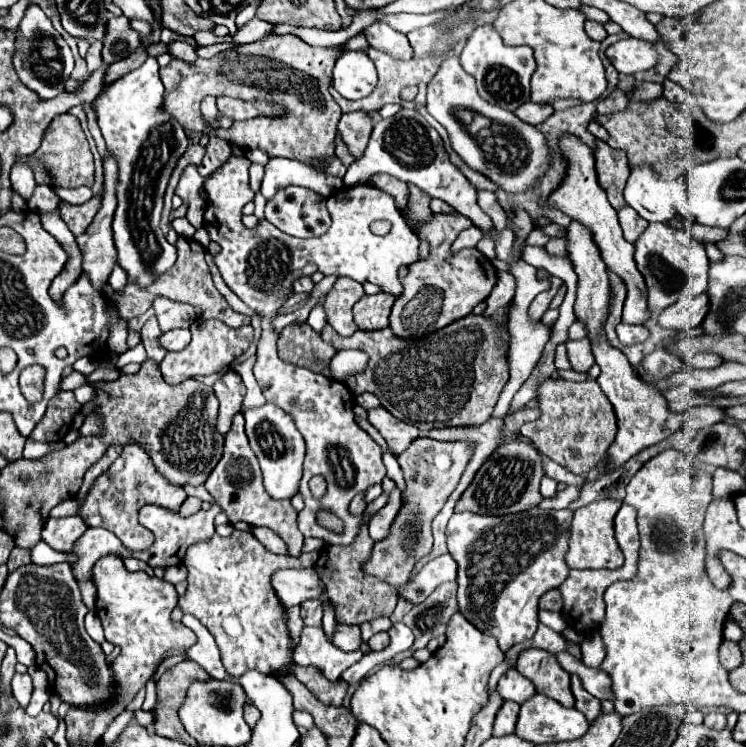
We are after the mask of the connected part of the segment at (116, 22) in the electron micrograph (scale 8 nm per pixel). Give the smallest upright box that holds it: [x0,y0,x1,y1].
[103,15,137,65]

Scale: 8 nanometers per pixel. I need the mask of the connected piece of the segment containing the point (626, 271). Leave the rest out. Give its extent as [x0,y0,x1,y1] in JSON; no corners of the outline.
[549,135,651,325]

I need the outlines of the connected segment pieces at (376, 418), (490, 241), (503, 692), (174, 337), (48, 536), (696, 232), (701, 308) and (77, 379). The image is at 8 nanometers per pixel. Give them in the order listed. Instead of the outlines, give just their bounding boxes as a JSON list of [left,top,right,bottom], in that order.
[[369,407,419,457],[476,236,497,260],[497,667,535,703],[159,329,191,351],[41,517,87,553],[691,223,727,243],[659,293,709,329],[59,371,87,390]]

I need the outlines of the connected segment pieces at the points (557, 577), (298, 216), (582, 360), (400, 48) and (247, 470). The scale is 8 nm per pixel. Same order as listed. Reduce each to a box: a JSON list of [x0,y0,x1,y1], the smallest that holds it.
[[447,507,571,651],[265,187,331,237],[565,337,595,373],[363,21,413,59],[205,413,303,555]]

